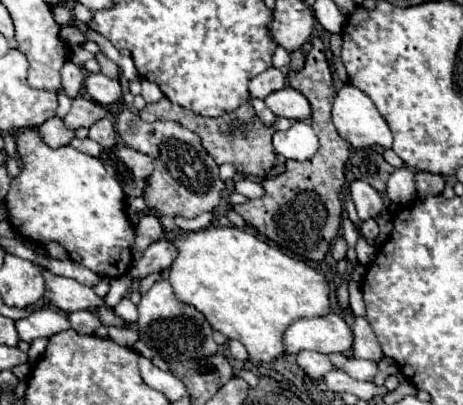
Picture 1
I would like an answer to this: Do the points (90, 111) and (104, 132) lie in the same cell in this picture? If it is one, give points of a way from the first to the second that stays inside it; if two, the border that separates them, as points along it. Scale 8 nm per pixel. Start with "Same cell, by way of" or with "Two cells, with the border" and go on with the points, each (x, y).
Two cells, with the border (89, 128), (95, 125), (97, 121), (101, 121), (101, 119), (106, 119), (110, 117)

